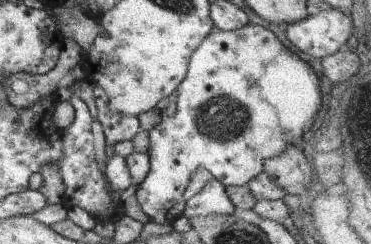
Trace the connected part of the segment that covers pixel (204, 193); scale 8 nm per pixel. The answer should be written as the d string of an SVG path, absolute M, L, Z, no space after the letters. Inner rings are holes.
M212 178L206 187L186 201L184 215L191 219L196 216L217 216L234 214L235 207L231 204L225 187Z

